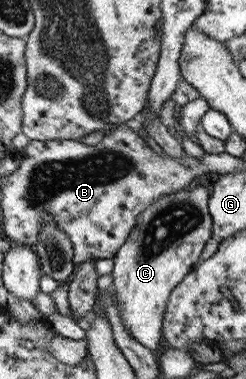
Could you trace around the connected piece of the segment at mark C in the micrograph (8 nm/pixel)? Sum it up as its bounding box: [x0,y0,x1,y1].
[110,184,210,350]

